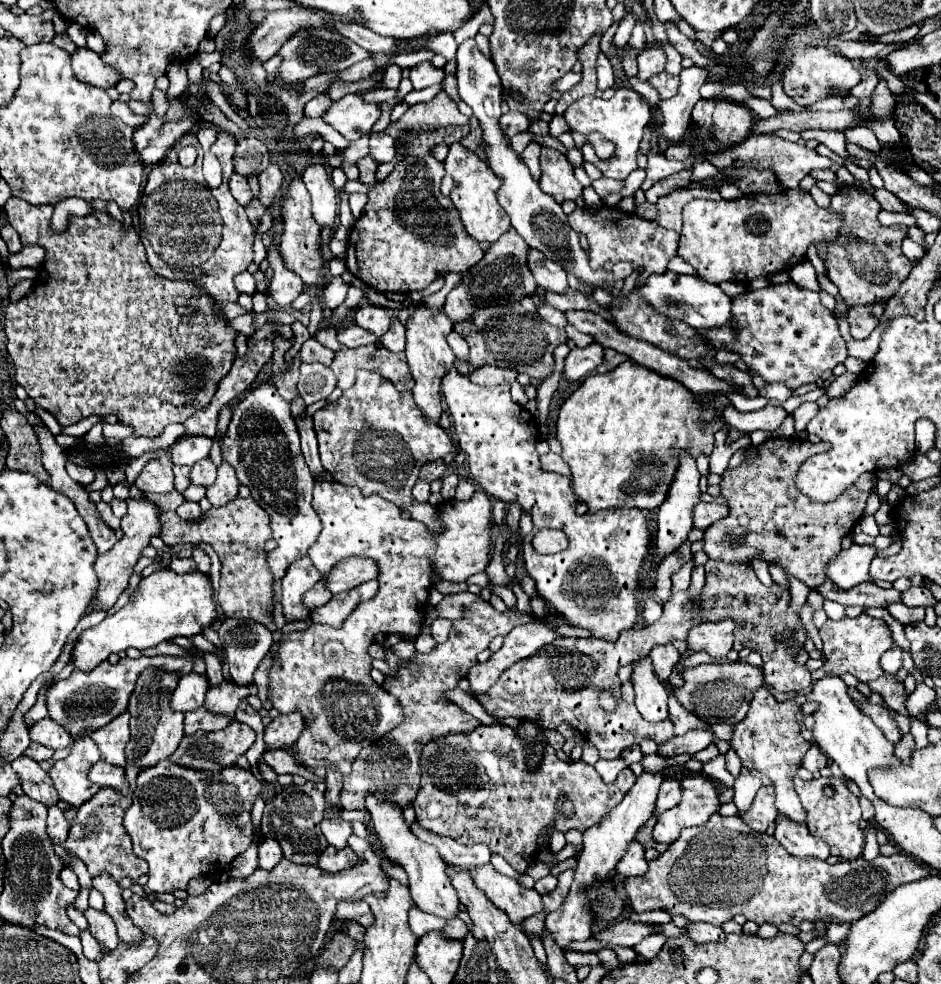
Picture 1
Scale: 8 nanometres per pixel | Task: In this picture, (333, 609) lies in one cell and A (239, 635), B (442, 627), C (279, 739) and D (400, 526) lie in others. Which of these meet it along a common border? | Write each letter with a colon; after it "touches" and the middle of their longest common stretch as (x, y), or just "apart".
A: apart
B: apart
C: apart
D: touches (350, 613)

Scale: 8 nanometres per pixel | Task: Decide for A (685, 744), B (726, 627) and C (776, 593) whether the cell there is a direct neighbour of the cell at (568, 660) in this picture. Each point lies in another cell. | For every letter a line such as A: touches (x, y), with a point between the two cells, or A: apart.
A: touches (668, 739)
B: touches (691, 628)
C: touches (702, 607)

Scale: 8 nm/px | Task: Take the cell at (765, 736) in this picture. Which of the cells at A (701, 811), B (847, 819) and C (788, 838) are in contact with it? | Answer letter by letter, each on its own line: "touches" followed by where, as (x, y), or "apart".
A: apart
B: touches (799, 798)
C: touches (791, 819)

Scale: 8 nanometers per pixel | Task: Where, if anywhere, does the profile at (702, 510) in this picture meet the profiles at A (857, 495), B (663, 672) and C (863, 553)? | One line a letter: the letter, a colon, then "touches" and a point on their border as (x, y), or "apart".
A: touches (721, 518)
B: apart
C: apart

